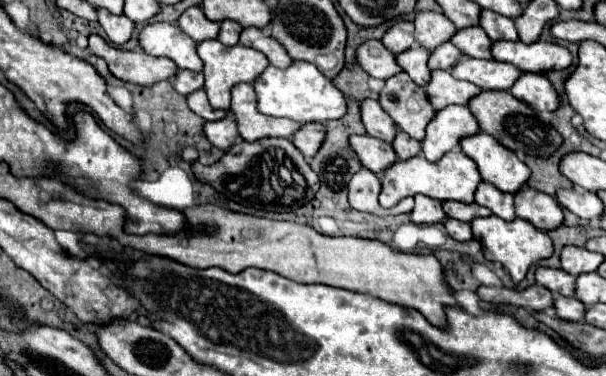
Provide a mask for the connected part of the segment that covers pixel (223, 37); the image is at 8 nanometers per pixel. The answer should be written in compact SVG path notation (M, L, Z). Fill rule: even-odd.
M223 20L221 22L221 30L217 34L217 40L225 46L235 46L239 42L239 32L243 28L237 24L237 22L231 22L231 20Z

